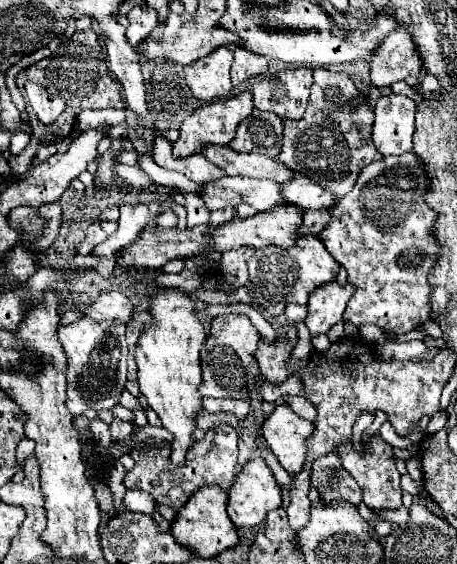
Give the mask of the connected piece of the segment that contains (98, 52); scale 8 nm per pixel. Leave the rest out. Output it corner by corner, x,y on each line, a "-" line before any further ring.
87,29
87,31
77,31
71,39
67,39
65,43
61,43
61,45
57,47
57,53
55,53
55,55
43,59
43,61
37,61
37,63
33,63
31,67
23,69
23,71
17,75
17,87
19,87
19,91
23,91
25,81
35,81
35,83
39,83
41,87
45,87
47,91
57,93
57,95
63,97
65,109
63,113
59,115
55,125
64,126
65,130
68,126
72,124
75,125
77,116
83,109
123,109
123,107
125,107
123,97
121,97
121,93
119,93
119,83
109,77
107,63
105,63
105,49
103,49
101,43
99,43
99,35
97,35
95,31
91,31
91,29

